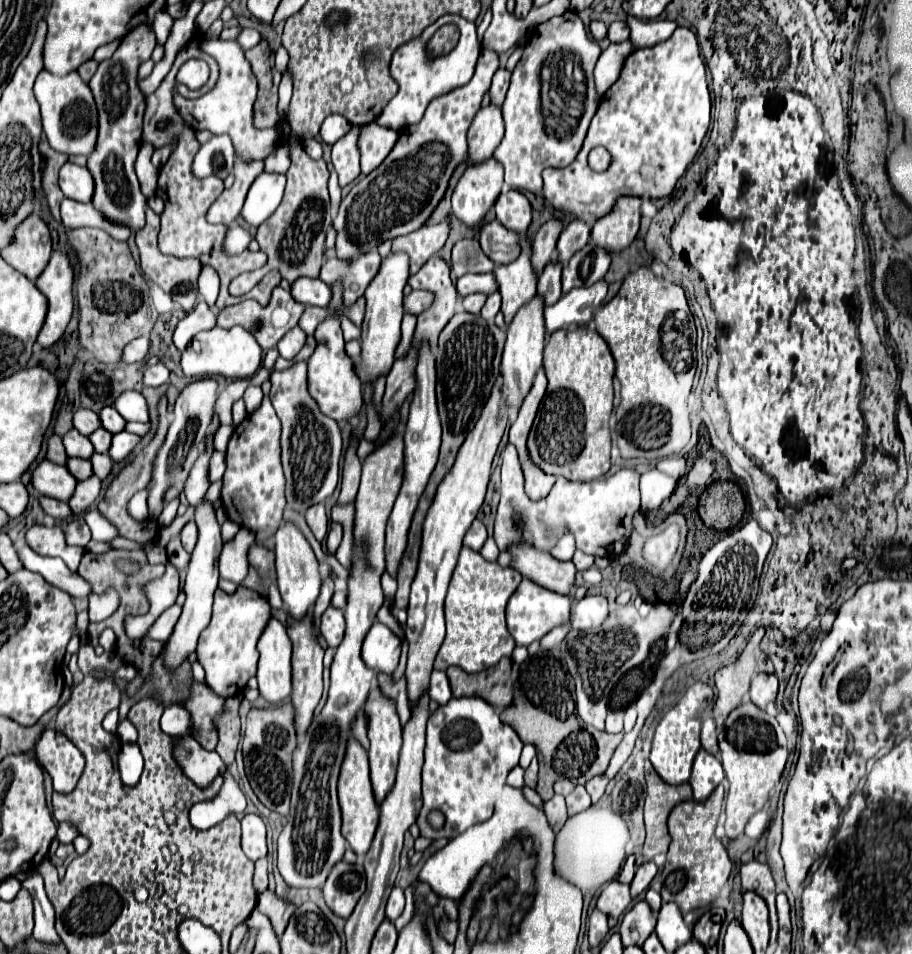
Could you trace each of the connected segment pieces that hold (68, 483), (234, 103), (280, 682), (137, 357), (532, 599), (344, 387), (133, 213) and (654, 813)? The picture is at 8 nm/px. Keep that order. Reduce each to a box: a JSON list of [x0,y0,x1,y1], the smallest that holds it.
[[31,460,77,502],[173,38,277,162],[257,618,291,704],[121,338,149,362],[507,578,571,646],[307,280,363,422],[87,26,155,230],[643,762,691,860]]

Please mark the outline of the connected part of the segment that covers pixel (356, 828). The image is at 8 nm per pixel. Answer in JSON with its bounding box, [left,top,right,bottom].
[337,736,379,856]

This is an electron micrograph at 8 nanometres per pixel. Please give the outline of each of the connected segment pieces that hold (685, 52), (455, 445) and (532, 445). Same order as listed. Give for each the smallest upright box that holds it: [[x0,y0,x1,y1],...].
[[543,28,711,226],[395,312,505,608],[527,326,615,482]]

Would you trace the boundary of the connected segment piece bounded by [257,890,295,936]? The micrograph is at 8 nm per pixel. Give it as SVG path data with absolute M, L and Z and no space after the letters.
M265 890L265 892L259 894L259 898L257 898L257 908L271 918L273 930L275 930L277 936L283 934L283 930L285 930L289 918L291 918L291 914L295 912L295 904L279 898L279 896L277 896L275 892L271 892L271 890Z

